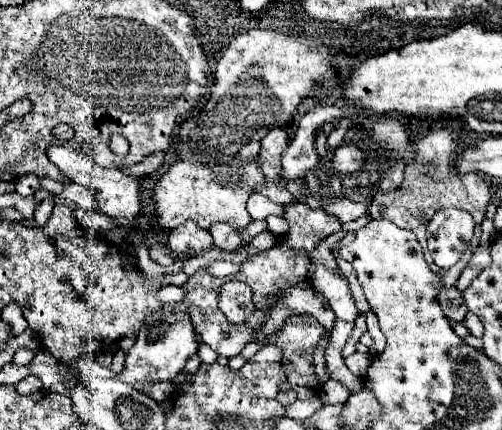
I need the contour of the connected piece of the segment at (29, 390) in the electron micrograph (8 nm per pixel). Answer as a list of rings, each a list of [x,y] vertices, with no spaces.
[[[26,376],[24,380],[20,380],[18,384],[16,384],[16,390],[20,392],[20,394],[34,394],[34,392],[38,392],[42,388],[42,382],[36,378],[36,376]]]

